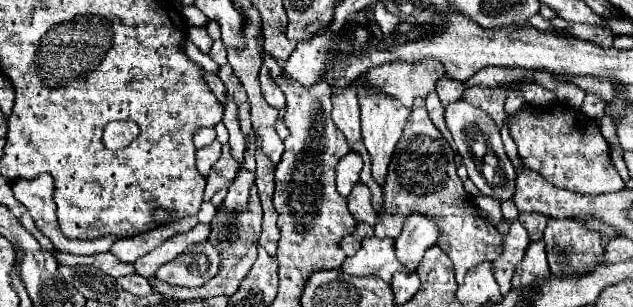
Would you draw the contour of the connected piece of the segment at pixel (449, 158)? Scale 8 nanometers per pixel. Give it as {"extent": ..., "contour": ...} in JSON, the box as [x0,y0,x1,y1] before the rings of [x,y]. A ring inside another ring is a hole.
{"extent":[376,99,502,283],"contour":[[[416,99],[412,105],[412,113],[404,125],[404,135],[400,137],[388,165],[384,181],[384,213],[376,223],[376,237],[396,239],[404,227],[404,219],[414,213],[428,215],[428,219],[436,223],[440,231],[436,245],[452,259],[458,283],[464,283],[468,269],[482,261],[494,261],[496,255],[500,255],[502,235],[492,223],[478,215],[476,207],[472,207],[472,197],[464,191],[456,173],[454,151],[430,121],[424,99]]]}

